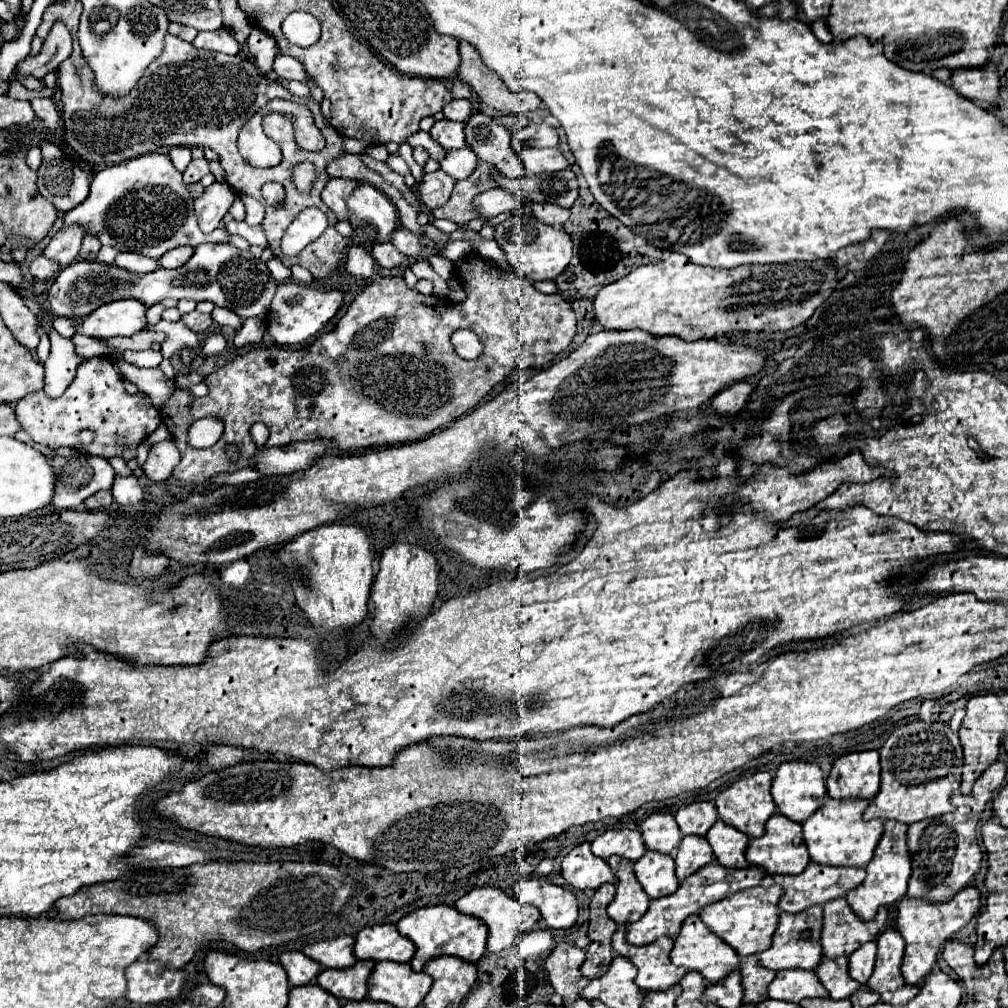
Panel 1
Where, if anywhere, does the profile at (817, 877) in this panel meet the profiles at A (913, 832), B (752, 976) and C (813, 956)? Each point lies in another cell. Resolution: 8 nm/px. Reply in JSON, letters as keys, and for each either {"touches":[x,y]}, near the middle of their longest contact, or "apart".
{"A":"apart","B":"apart","C":{"touches":[802,911]}}

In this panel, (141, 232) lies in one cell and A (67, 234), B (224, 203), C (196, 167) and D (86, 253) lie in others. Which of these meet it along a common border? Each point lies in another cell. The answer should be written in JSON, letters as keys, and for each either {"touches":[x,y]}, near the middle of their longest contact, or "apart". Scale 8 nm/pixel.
{"A":{"touches":[78,226]},"B":{"touches":[196,217]},"C":{"touches":[183,181]},"D":{"touches":[96,237]}}

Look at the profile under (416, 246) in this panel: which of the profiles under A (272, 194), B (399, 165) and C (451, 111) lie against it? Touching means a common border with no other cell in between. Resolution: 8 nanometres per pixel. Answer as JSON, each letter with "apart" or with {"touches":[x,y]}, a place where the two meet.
{"A":"apart","B":"apart","C":"apart"}

